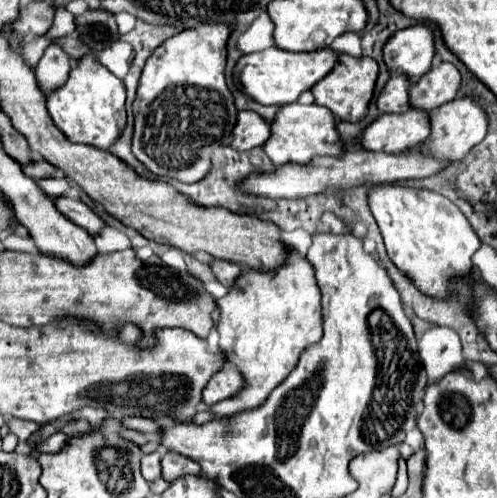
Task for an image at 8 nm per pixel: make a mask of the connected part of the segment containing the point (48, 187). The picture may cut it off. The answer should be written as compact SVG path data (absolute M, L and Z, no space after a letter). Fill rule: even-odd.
M43 178L43 180L37 182L37 186L39 186L49 198L57 198L57 196L65 194L65 190L69 188L69 184L67 184L65 178L63 178L63 180L57 180L57 178Z

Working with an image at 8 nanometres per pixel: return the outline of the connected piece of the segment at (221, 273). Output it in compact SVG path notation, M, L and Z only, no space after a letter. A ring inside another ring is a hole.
M213 260L211 268L213 268L217 280L219 280L225 288L233 288L235 280L241 276L241 268L239 268L237 264L233 264L233 262L227 262L227 260L223 260L223 262L221 262L221 260Z

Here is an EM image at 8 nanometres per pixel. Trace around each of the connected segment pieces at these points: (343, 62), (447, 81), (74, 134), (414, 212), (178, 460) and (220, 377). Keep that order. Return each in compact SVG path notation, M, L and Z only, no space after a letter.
M341 54L337 58L337 64L323 80L319 80L311 92L315 96L315 104L329 108L335 118L339 120L347 120L347 122L357 122L359 118L363 118L367 114L367 104L373 96L373 88L375 88L375 80L379 74L379 66L373 58L355 58L349 54Z
M449 62L435 64L417 84L409 88L409 104L415 110L431 112L455 98L461 84L461 74Z
M91 54L73 64L69 80L47 96L47 110L53 124L71 140L107 150L125 128L125 86Z
M367 188L369 206L381 228L389 260L413 282L421 294L431 298L447 298L453 280L471 276L471 256L479 250L481 240L451 200L423 188Z
M167 452L161 460L161 478L165 482L173 482L185 474L199 474L199 472L201 472L201 468L197 462L177 456L173 452Z
M225 366L203 388L203 402L215 404L219 400L225 400L225 398L233 396L233 392L237 392L237 388L241 388L241 376L237 376L237 368Z

